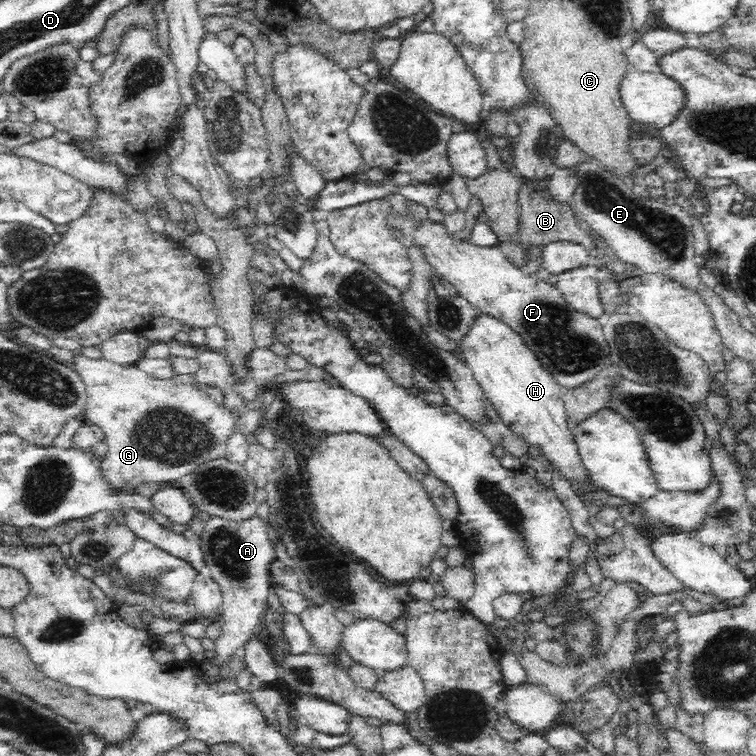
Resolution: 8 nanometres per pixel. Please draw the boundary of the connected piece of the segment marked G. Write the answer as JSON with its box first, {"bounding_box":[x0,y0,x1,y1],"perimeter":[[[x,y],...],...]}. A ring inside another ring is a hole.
{"bounding_box":[72,351,239,491],"perimeter":[[[78,351],[74,355],[72,367],[81,376],[87,390],[86,420],[100,427],[105,434],[108,452],[101,459],[100,470],[112,491],[122,490],[126,484],[167,484],[190,474],[208,460],[225,456],[226,440],[235,433],[234,426],[239,416],[224,404],[216,403],[204,390],[195,385],[174,384],[174,380],[158,380],[140,370],[136,364],[122,365],[104,358],[94,360]]]}

